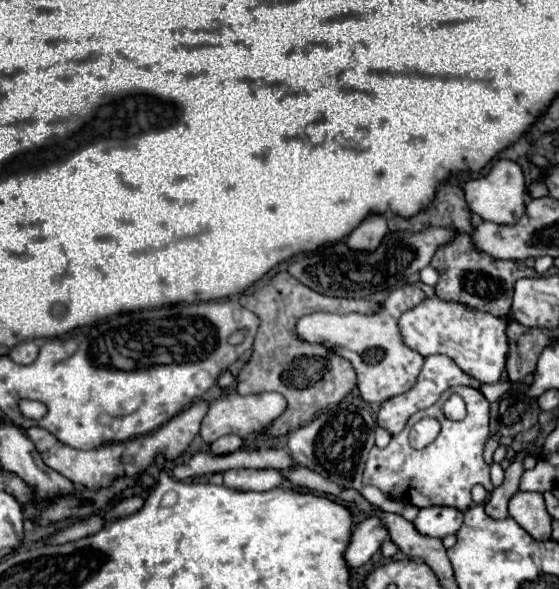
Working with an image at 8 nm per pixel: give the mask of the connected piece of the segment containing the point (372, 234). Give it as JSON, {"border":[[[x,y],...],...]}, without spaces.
{"border":[[[370,216],[366,218],[346,240],[350,250],[376,250],[386,234],[386,218],[384,216]]]}

